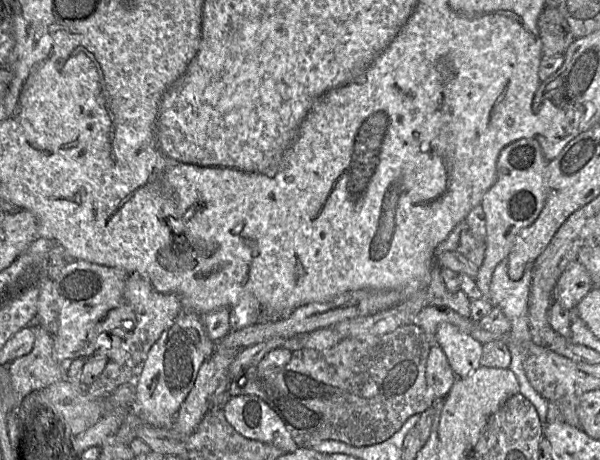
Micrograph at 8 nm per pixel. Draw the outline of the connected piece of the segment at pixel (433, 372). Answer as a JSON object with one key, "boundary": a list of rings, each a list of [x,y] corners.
{"boundary":[[[432,345],[426,364],[426,383],[434,399],[445,399],[457,377],[439,346]]]}

